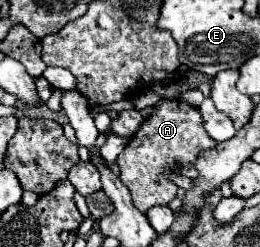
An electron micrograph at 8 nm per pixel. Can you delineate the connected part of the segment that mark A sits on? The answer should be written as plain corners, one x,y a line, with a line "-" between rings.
160,100
158,108
142,122
138,132
128,140
126,148
118,156
120,178
132,194
132,202
140,212
148,212
152,206
168,206
176,198
178,186
166,176
166,172
178,174
180,166
194,168
198,152
212,150
216,140
204,130
204,118
198,108
182,100

